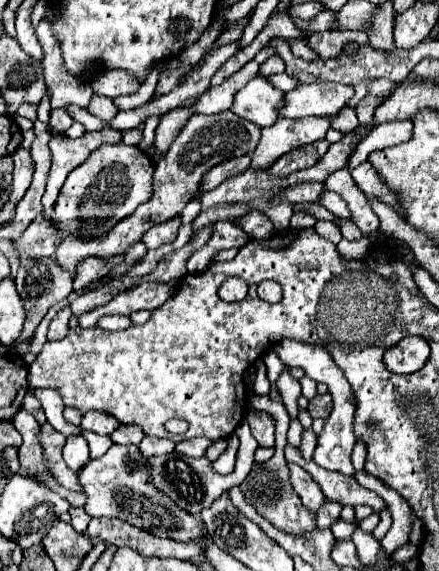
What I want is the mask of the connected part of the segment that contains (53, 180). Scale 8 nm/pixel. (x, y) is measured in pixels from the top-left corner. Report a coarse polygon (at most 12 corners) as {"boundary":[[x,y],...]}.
{"boundary":[[119,130],[65,134],[49,142],[51,170],[43,216],[51,218],[57,194],[79,164],[101,144],[117,144]]}

